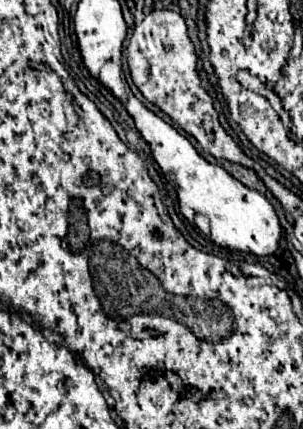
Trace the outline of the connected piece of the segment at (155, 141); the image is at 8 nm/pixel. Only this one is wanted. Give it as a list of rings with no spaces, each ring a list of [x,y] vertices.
[[[131,92],[125,107],[134,118],[142,138],[150,144],[152,156],[162,168],[162,174],[174,176],[172,180],[180,212],[188,222],[194,224],[195,216],[204,214],[210,220],[210,240],[218,246],[250,252],[256,256],[270,256],[276,252],[280,240],[280,222],[272,204],[260,192],[232,178],[222,166],[214,166],[208,160],[204,160],[188,138],[184,138],[176,128],[172,128],[154,112],[150,112]]]

